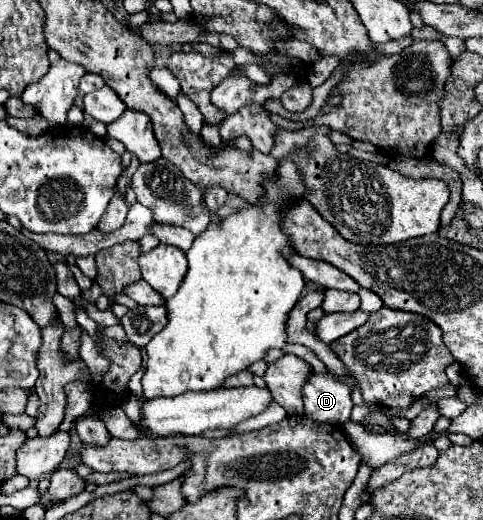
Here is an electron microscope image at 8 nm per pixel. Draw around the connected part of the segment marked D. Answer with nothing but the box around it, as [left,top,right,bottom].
[303,374,351,424]

